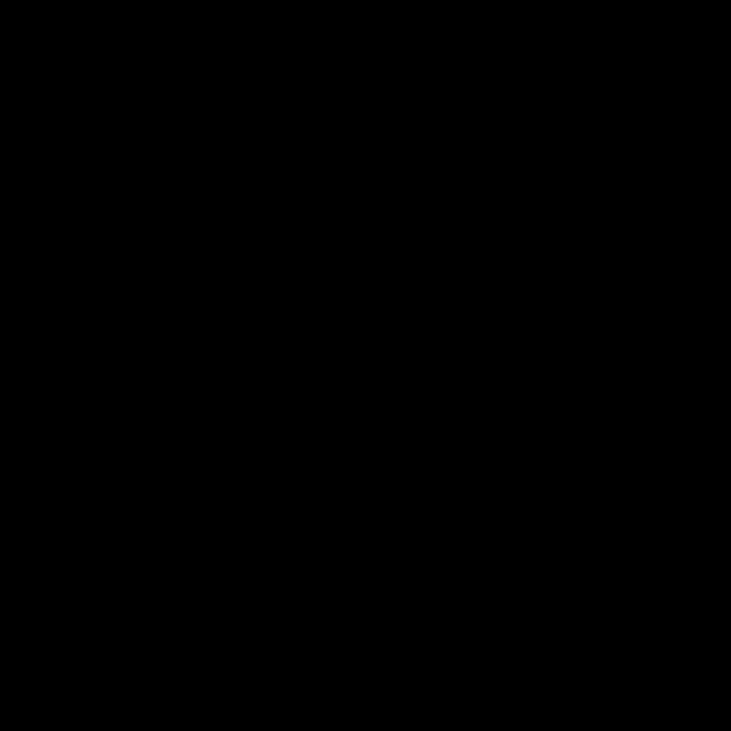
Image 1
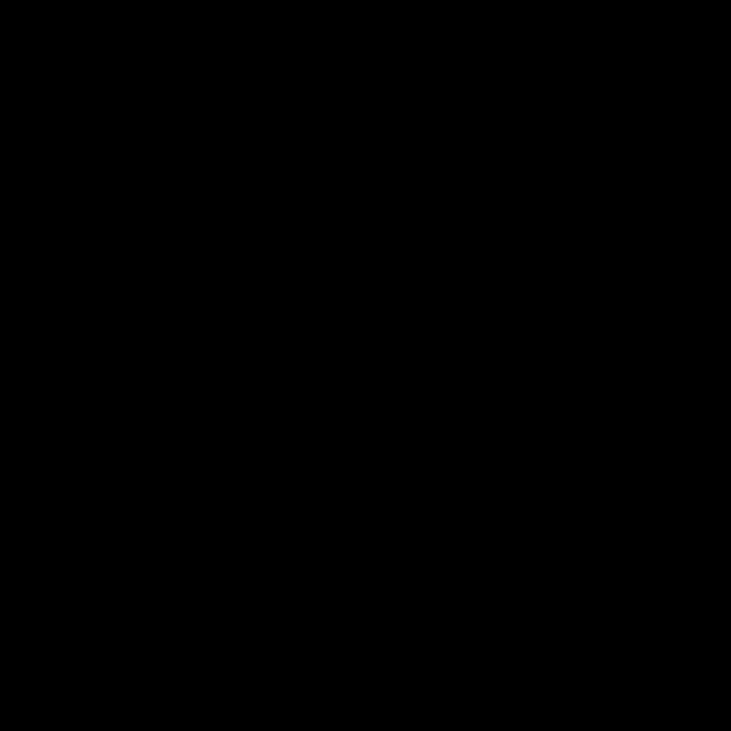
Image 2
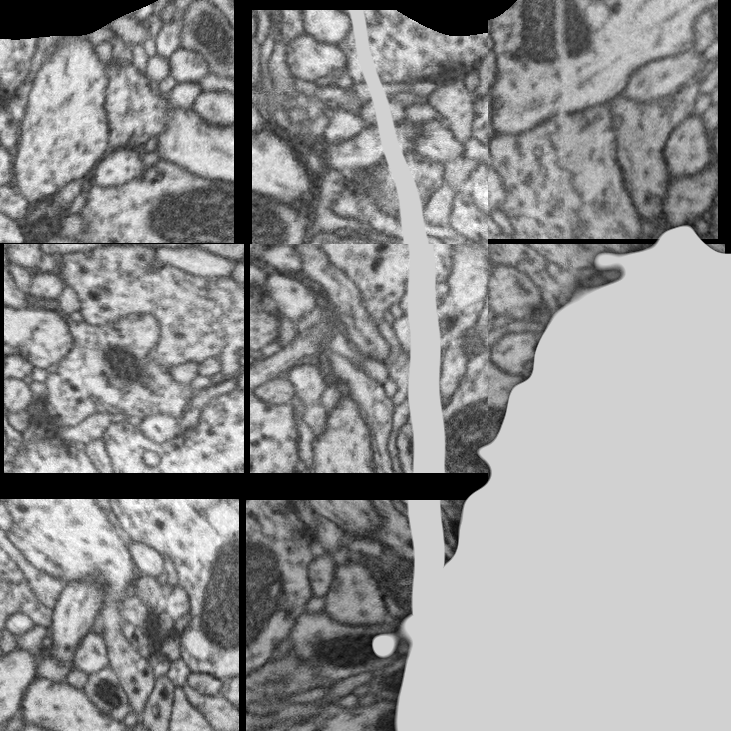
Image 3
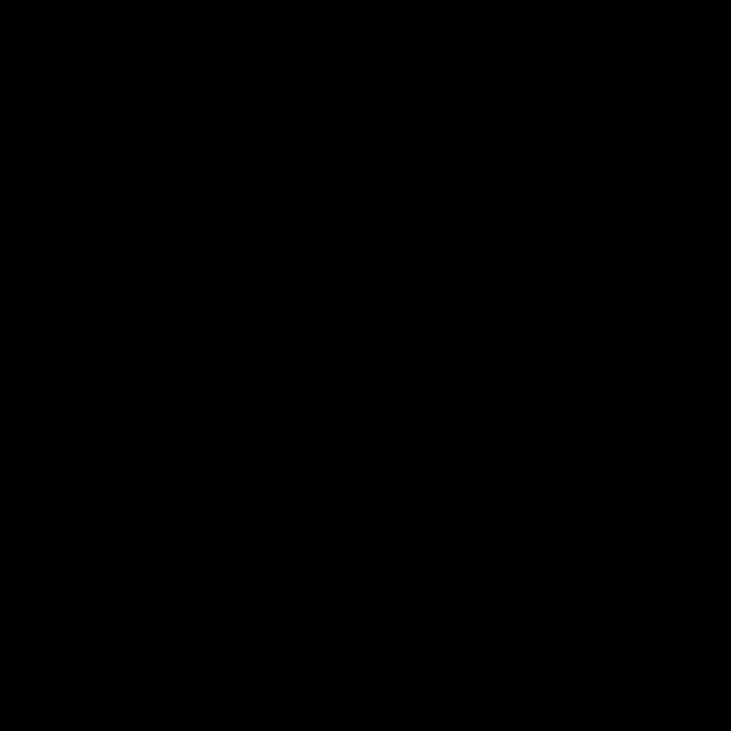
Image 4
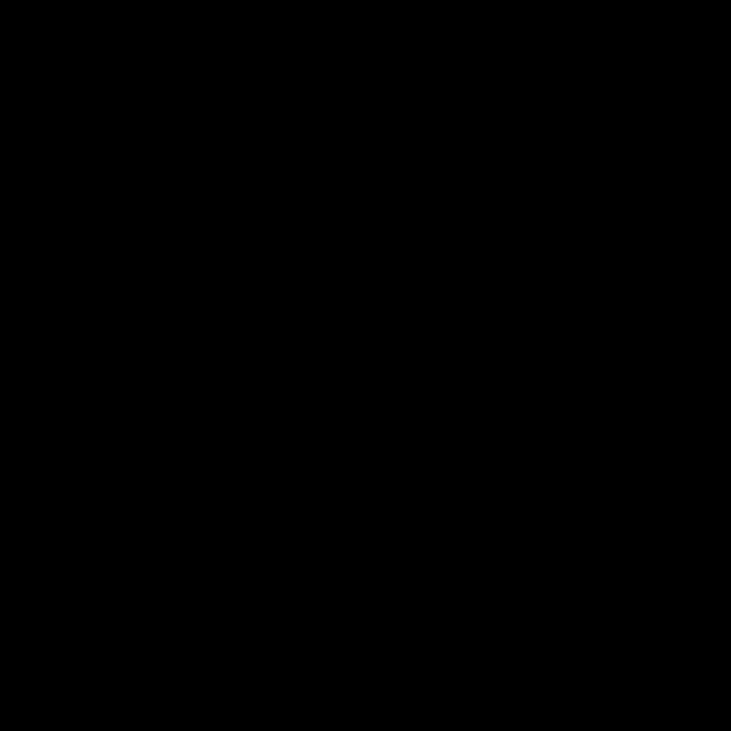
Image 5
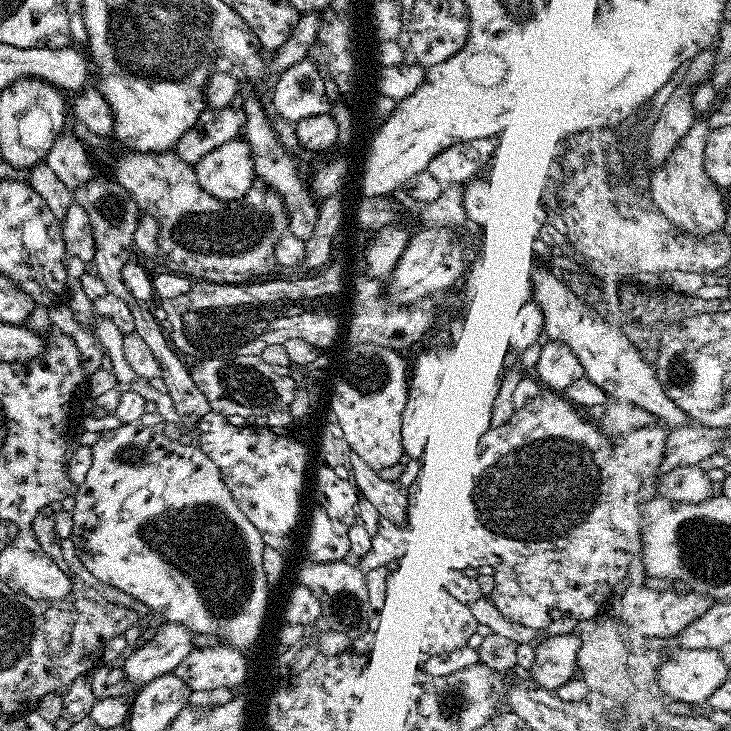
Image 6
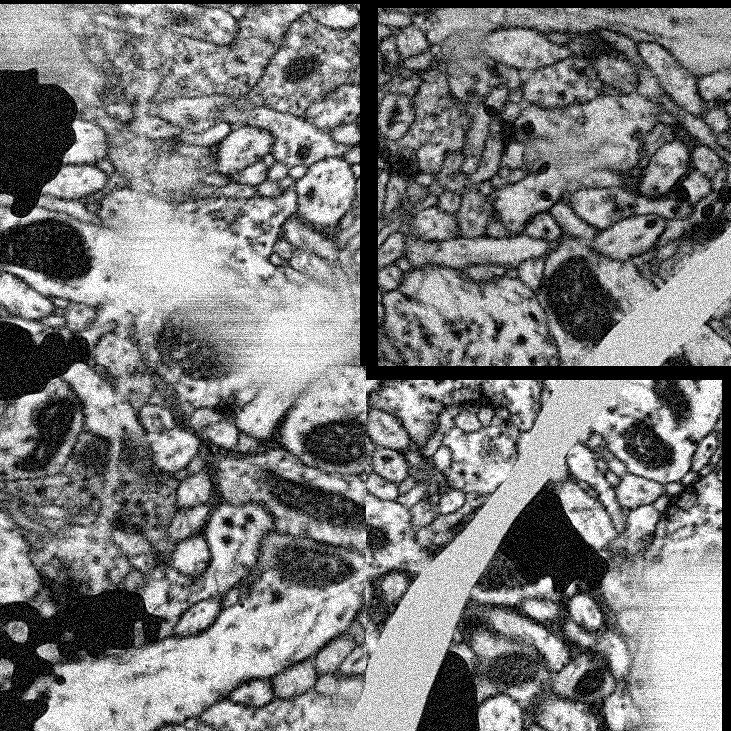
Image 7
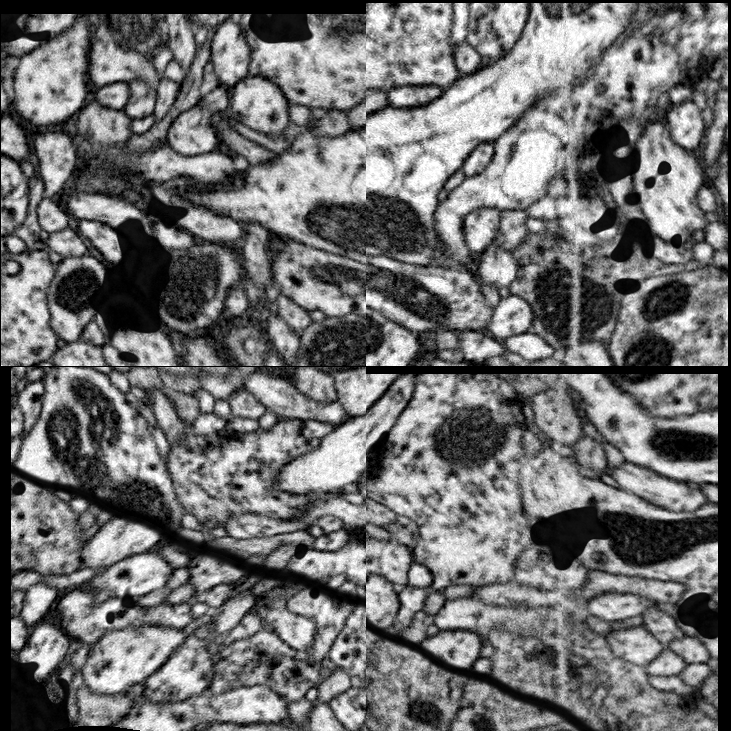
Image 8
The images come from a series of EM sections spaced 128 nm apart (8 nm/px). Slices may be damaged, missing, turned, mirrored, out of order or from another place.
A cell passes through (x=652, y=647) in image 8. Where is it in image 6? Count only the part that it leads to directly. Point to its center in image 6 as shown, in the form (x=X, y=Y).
(x=691, y=678)

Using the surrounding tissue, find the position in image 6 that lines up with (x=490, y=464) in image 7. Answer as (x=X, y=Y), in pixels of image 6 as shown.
(x=251, y=383)

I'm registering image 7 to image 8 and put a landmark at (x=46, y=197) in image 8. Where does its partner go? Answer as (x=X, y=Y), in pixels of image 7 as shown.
(x=631, y=654)

